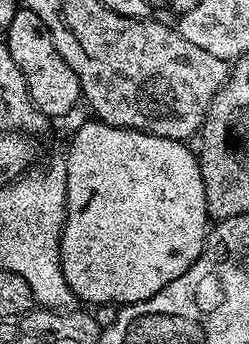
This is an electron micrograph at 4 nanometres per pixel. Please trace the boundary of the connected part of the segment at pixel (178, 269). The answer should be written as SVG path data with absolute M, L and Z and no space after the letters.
M91 119L72 137L68 145L66 160L68 162L68 203L64 215L64 230L60 240L60 262L62 271L66 275L66 283L72 289L73 298L89 301L92 305L116 305L123 307L133 305L139 301L150 299L162 291L178 275L182 275L190 266L198 260L201 253L205 252L204 240L208 237L208 204L206 203L206 191L200 174L200 162L197 154L192 153L183 141L171 141L158 135L140 133L136 129L123 129L117 125L107 125L99 119Z

